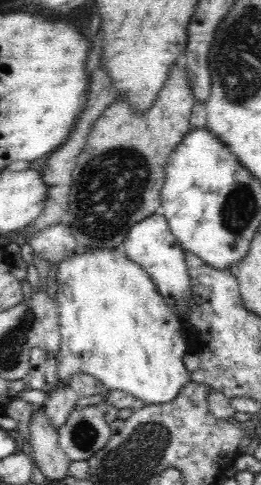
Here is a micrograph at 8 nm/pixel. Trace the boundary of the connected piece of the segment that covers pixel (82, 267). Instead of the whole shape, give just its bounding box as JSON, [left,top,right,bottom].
[54,243,191,405]

